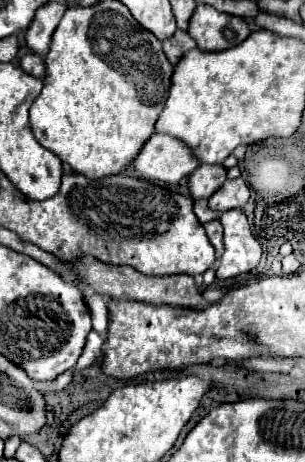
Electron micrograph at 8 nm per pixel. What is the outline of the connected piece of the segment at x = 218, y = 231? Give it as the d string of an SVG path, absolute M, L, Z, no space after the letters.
M210 221L210 223L204 225L204 229L206 229L206 235L208 235L210 243L216 249L216 257L220 257L222 251L224 251L224 245L222 245L222 225L218 221Z

